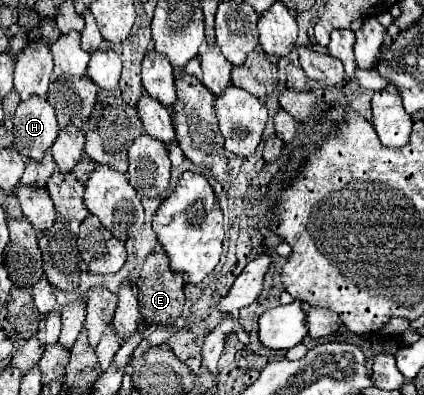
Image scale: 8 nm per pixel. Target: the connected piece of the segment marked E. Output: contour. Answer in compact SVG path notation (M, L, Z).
M156 246L154 252L146 258L136 286L138 286L140 314L144 320L148 320L150 324L154 324L154 322L170 324L180 316L180 312L184 308L184 292L182 292L184 278L180 276L180 272L172 272L172 268L168 264L168 254L164 252L164 248Z

